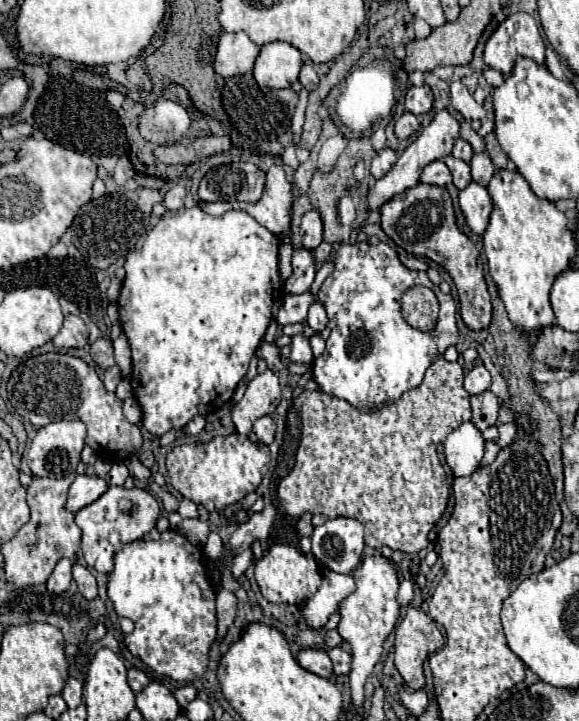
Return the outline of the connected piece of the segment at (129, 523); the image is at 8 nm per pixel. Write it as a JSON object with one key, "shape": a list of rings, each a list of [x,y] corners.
{"shape":[[[108,487],[102,497],[76,513],[76,525],[82,531],[80,548],[88,567],[98,573],[110,573],[114,569],[114,553],[118,553],[126,543],[142,539],[142,535],[152,531],[158,515],[160,505],[148,491],[138,487]]]}

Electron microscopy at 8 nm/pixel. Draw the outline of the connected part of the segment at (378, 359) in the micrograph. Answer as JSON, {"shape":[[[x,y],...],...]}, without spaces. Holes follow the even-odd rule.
{"shape":[[[362,241],[356,245],[342,245],[334,259],[334,273],[326,277],[318,291],[318,299],[324,303],[328,319],[334,321],[334,329],[326,339],[324,353],[314,359],[312,377],[322,393],[344,399],[352,407],[382,407],[418,387],[426,369],[440,359],[450,345],[456,345],[456,305],[452,295],[440,293],[438,285],[434,285],[424,271],[404,267],[396,249],[386,243],[368,245]],[[412,285],[432,289],[440,301],[440,317],[428,331],[410,327],[400,313],[400,299]],[[374,381],[380,383],[370,397]]]}

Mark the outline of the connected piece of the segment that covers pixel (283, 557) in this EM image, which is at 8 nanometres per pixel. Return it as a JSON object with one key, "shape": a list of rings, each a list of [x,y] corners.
{"shape":[[[272,545],[268,555],[256,563],[254,577],[256,577],[256,583],[262,591],[262,595],[270,603],[288,603],[288,605],[296,605],[296,603],[306,601],[306,597],[316,593],[316,589],[322,581],[318,563],[312,557],[306,557],[304,553],[300,553],[292,545]]]}

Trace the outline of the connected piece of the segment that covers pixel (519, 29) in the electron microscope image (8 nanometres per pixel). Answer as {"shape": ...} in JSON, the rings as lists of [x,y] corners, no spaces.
{"shape":[[[512,13],[508,15],[496,29],[494,33],[490,35],[490,39],[486,41],[484,45],[484,63],[500,73],[510,73],[512,65],[514,65],[514,59],[522,55],[522,57],[530,57],[534,61],[538,61],[540,65],[544,65],[544,41],[542,41],[542,35],[540,35],[540,29],[536,25],[536,21],[532,19],[532,15],[528,13]]]}

